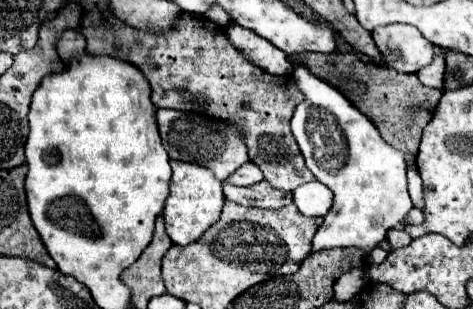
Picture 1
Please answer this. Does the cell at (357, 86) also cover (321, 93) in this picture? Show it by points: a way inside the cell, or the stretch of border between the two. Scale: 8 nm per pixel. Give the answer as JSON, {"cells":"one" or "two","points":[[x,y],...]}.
{"cells":"two","points":[[298,65],[304,65],[316,78],[337,88],[337,91],[340,91],[368,120],[371,120],[376,125],[376,128],[382,135]]}

